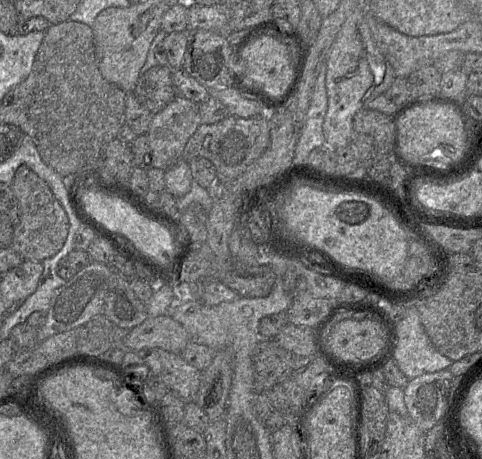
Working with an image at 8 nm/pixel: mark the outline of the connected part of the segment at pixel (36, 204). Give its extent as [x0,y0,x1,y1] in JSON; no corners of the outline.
[11,165,69,262]

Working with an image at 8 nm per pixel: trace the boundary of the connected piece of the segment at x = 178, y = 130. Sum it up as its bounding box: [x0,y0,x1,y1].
[147,96,200,170]

